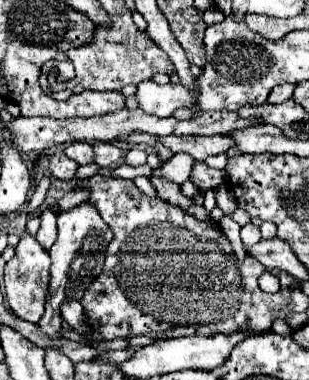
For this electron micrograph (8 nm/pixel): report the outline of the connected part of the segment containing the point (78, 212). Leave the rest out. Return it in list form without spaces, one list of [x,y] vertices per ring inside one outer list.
[[[80,203],[58,215],[58,239],[48,251],[52,257],[50,295],[46,301],[46,311],[38,323],[48,337],[60,339],[60,327],[62,327],[60,305],[64,301],[82,299],[82,293],[88,289],[90,281],[94,281],[94,277],[98,277],[98,273],[102,271],[104,253],[110,241],[112,241],[112,231],[106,225],[106,221],[98,215],[98,209],[92,203]]]

